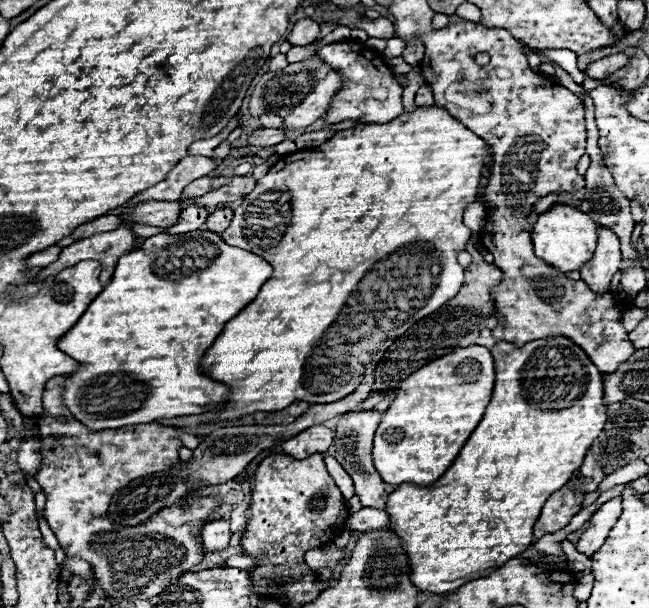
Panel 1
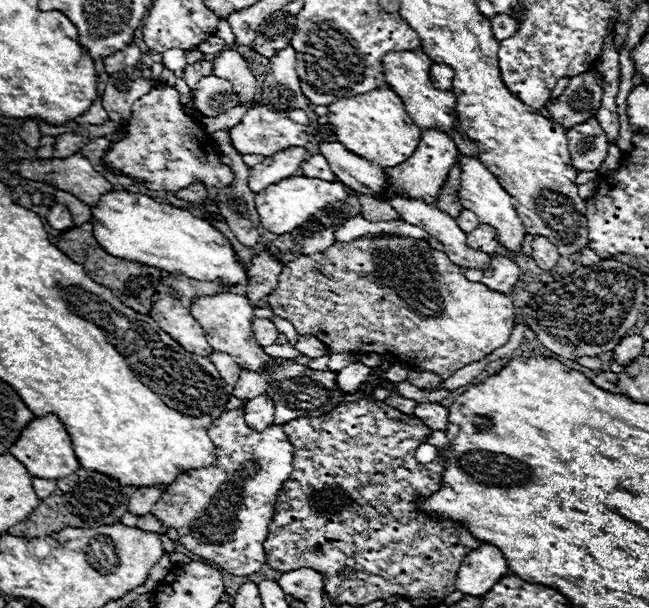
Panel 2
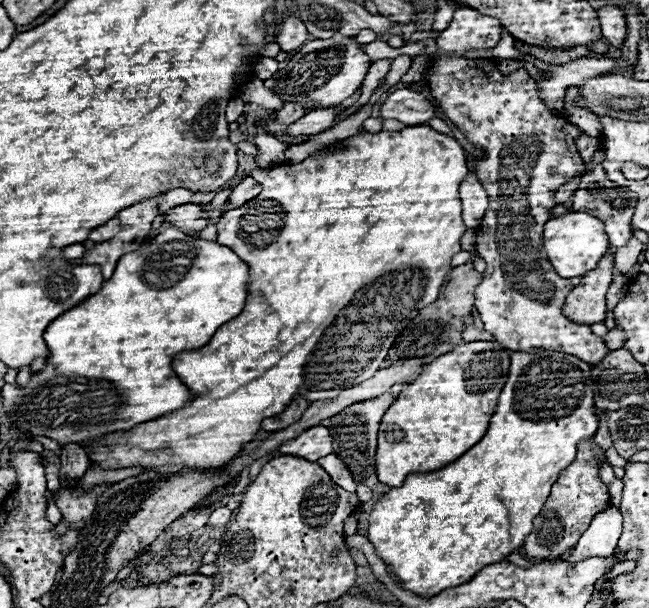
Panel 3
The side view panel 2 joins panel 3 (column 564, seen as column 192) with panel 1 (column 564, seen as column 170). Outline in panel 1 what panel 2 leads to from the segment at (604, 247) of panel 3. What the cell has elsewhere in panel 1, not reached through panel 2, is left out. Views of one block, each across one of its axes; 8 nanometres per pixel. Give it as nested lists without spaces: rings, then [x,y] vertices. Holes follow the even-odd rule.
[[[560,204],[540,214],[532,230],[532,242],[534,242],[536,256],[560,272],[580,270],[580,266],[584,266],[584,262],[592,258],[596,250],[596,238],[598,238],[598,224],[588,214],[580,212],[574,206],[560,206]]]

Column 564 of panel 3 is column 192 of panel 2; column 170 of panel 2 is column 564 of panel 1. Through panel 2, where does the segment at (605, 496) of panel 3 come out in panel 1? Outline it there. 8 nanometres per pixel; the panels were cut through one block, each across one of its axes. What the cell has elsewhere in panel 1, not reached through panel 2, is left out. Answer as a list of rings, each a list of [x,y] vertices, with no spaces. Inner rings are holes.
[[[580,470],[572,472],[570,480],[546,500],[542,514],[534,526],[534,538],[542,538],[546,534],[562,530],[564,526],[570,524],[572,516],[576,516],[582,510],[584,494],[580,494],[580,490],[574,488],[574,480],[578,476],[580,476]]]

